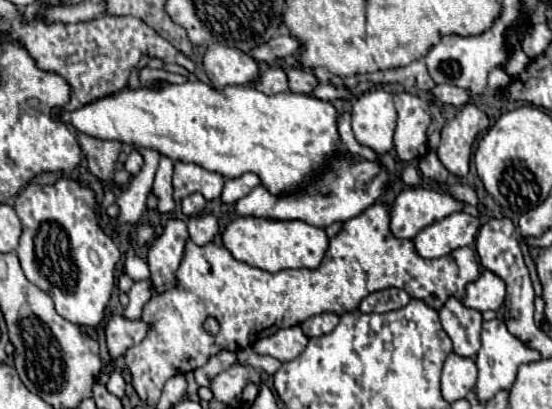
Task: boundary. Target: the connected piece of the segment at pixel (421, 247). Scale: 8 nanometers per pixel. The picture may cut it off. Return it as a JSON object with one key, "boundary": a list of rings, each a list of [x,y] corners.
{"boundary":[[[454,213],[446,219],[428,225],[416,237],[416,251],[424,259],[436,259],[448,255],[458,247],[474,245],[474,237],[480,229],[480,221],[468,213]]]}

